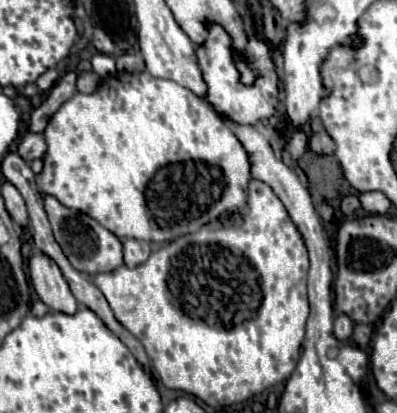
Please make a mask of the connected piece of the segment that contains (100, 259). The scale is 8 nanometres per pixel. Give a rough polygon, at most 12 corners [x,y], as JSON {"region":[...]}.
{"region":[[55,196],[43,204],[75,270],[91,276],[123,264],[113,232]]}

